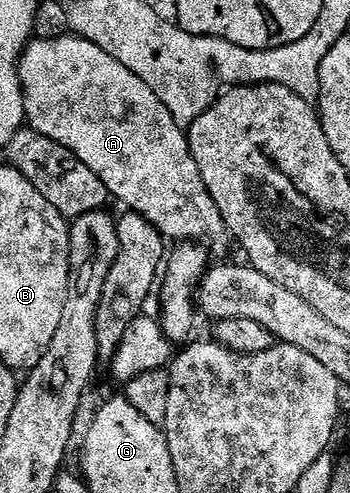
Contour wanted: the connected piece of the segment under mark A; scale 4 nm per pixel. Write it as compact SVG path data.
M65 34L45 40L33 39L20 56L20 85L24 91L24 114L30 127L35 132L41 132L46 138L66 146L66 150L70 150L82 162L86 162L86 166L90 166L90 170L94 170L94 174L98 174L98 178L102 178L109 197L113 201L121 200L125 204L123 206L125 209L146 218L146 222L153 224L165 241L209 242L208 240L216 240L220 235L225 235L224 215L218 210L214 198L209 194L206 182L202 182L198 162L194 162L194 154L188 149L185 129L180 128L178 122L174 122L170 110L166 110L166 106L158 98L158 94L154 94L154 90L150 90L150 86L146 86L146 82L142 82L142 78L138 78L138 74L126 70L126 66L122 66L122 62L118 62L118 58L106 54L106 50L102 50L102 46L94 46L94 42L83 40L82 37L75 34Z

